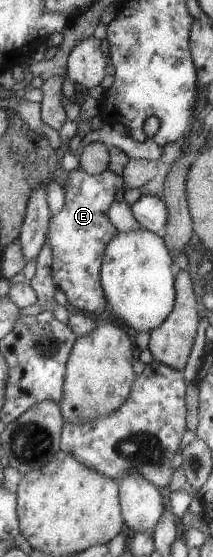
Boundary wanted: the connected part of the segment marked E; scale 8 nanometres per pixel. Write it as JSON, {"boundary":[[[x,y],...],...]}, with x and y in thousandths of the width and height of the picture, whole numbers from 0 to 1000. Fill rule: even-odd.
{"boundary":[[[357,302],[305,309],[305,329],[286,332],[286,339],[296,368],[268,382],[235,386],[216,417],[221,440],[244,451],[249,510],[263,519],[305,522],[319,553],[474,564],[502,544],[465,503],[479,456],[521,425],[554,418],[512,400],[493,382],[577,343],[573,318],[502,305],[451,314],[408,314]],[[324,497],[362,501],[362,508],[315,508],[305,515],[286,515],[296,508],[277,508],[277,501]]]}

